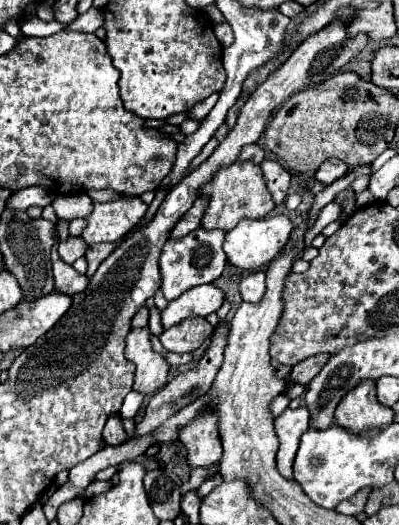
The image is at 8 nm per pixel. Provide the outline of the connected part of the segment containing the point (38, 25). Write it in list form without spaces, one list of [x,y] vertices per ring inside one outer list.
[[[33,16],[23,21],[20,27],[22,33],[28,37],[47,37],[65,29],[67,25],[68,24],[59,23],[56,20],[44,22],[37,16]]]

